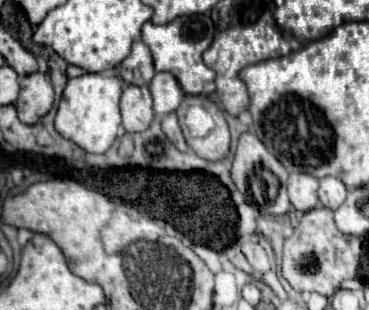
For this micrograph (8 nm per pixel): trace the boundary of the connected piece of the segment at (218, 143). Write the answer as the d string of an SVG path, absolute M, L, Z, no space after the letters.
M187 97L187 103L201 103L205 105L213 119L215 119L215 129L209 131L209 135L205 137L191 137L189 131L185 129L185 139L187 139L187 145L203 159L207 161L219 161L223 159L227 153L229 153L229 143L231 143L231 137L229 137L229 127L227 127L227 121L225 121L225 115L217 109L217 105L207 99L207 97Z

